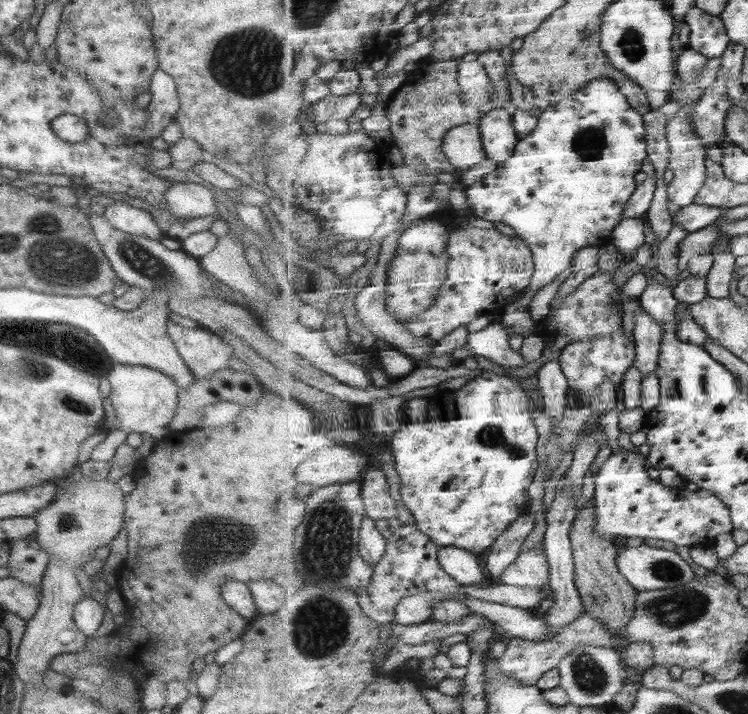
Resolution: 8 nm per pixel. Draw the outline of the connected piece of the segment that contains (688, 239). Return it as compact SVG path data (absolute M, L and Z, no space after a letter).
M715 223L688 234L678 243L677 269L679 273L687 269L687 262L694 256L707 255L711 245L720 237L720 229Z

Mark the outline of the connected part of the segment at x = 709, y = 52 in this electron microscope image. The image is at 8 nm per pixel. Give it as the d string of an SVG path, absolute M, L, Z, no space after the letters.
M695 7L687 13L686 19L690 27L688 48L709 58L719 58L725 54L732 40L720 16Z

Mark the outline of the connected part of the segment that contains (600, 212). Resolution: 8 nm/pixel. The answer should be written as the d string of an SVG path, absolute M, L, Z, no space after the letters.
M602 78L590 82L585 88L582 88L579 92L570 94L567 98L564 98L557 104L550 104L545 111L539 113L539 124L535 132L531 136L527 136L525 140L520 140L516 146L516 152L512 158L509 158L507 162L500 164L491 174L487 174L483 180L475 182L467 189L468 202L474 215L479 219L489 220L490 222L499 221L500 223L508 224L512 228L512 233L524 238L534 252L535 259L535 275L533 276L531 285L521 292L521 296L517 297L512 303L509 303L501 311L501 323L509 332L518 332L521 336L527 338L530 334L534 334L537 322L531 318L531 302L535 300L535 296L539 294L541 288L545 288L547 284L551 284L559 275L570 270L574 261L574 256L581 249L589 247L600 247L611 241L614 228L623 220L623 213L627 209L627 203L631 201L633 194L638 189L637 174L641 173L643 168L643 160L649 157L648 145L645 142L645 126L643 126L643 116L639 114L630 104L627 102L625 94L619 90L616 82L613 82L610 78Z

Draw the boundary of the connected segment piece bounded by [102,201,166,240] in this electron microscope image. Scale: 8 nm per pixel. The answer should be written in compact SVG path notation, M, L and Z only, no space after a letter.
M113 202L111 206L105 208L102 215L113 228L130 235L144 236L153 240L159 240L166 235L157 227L151 215L135 206L128 206L127 202Z

